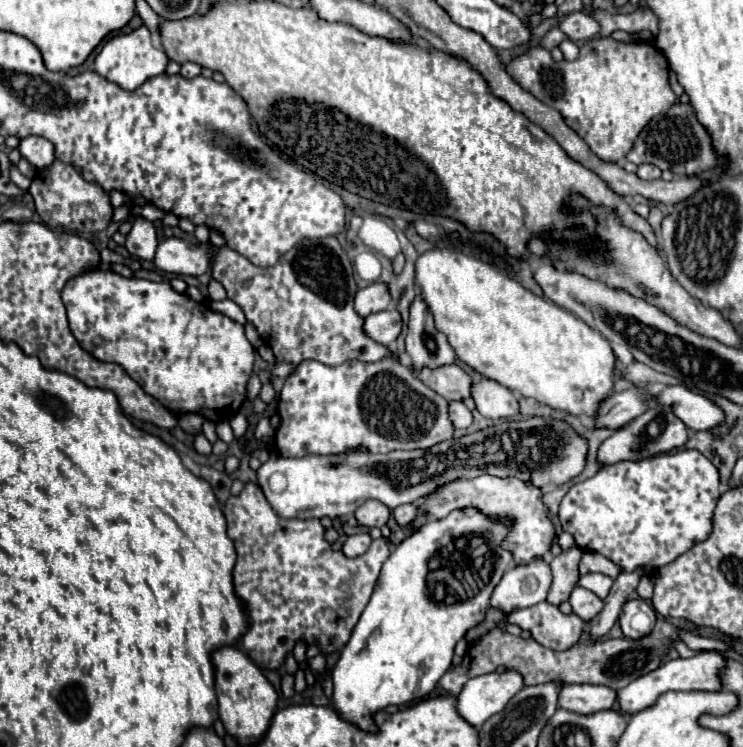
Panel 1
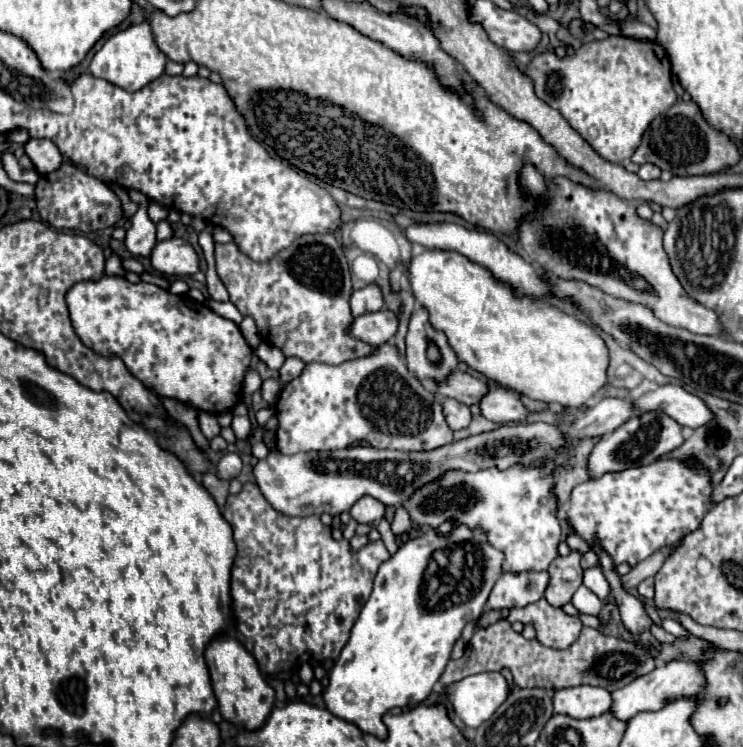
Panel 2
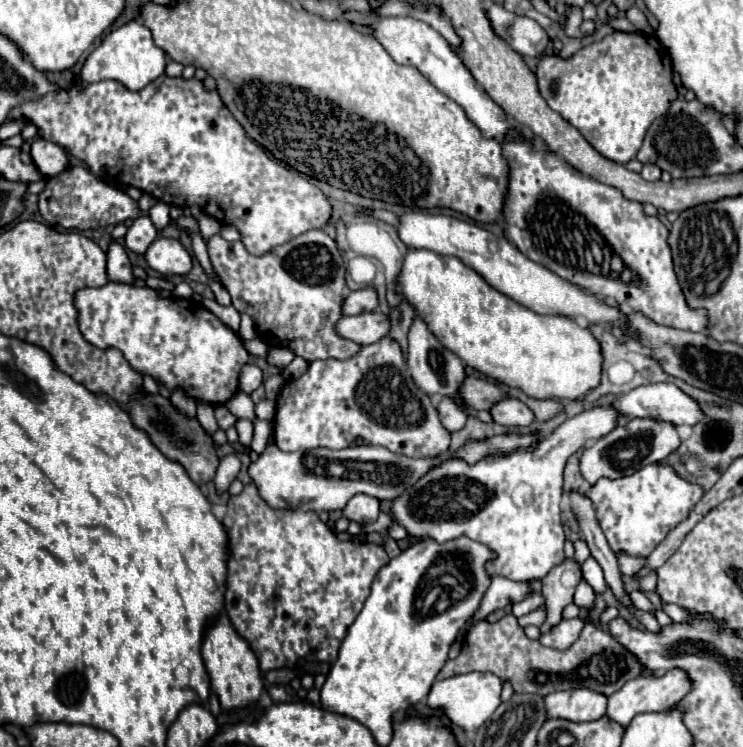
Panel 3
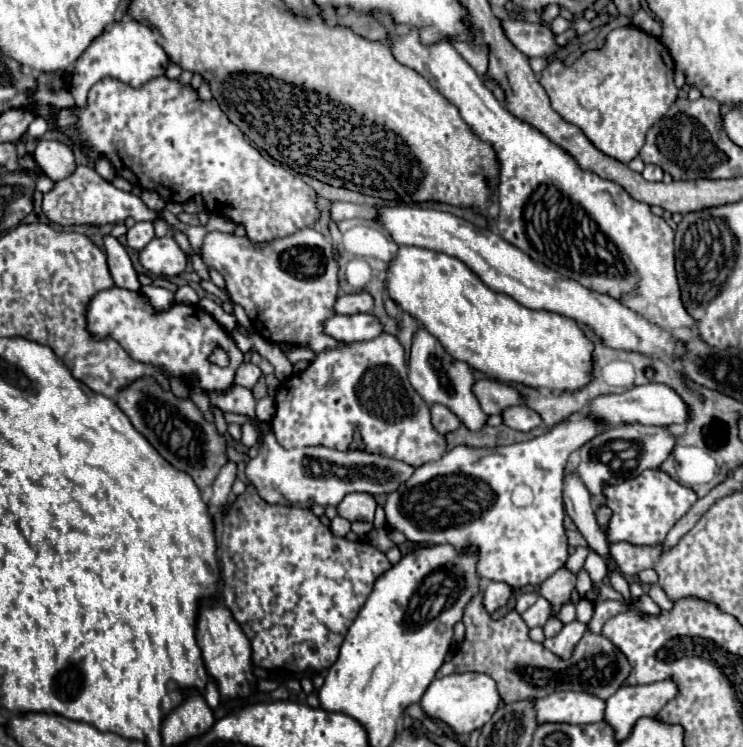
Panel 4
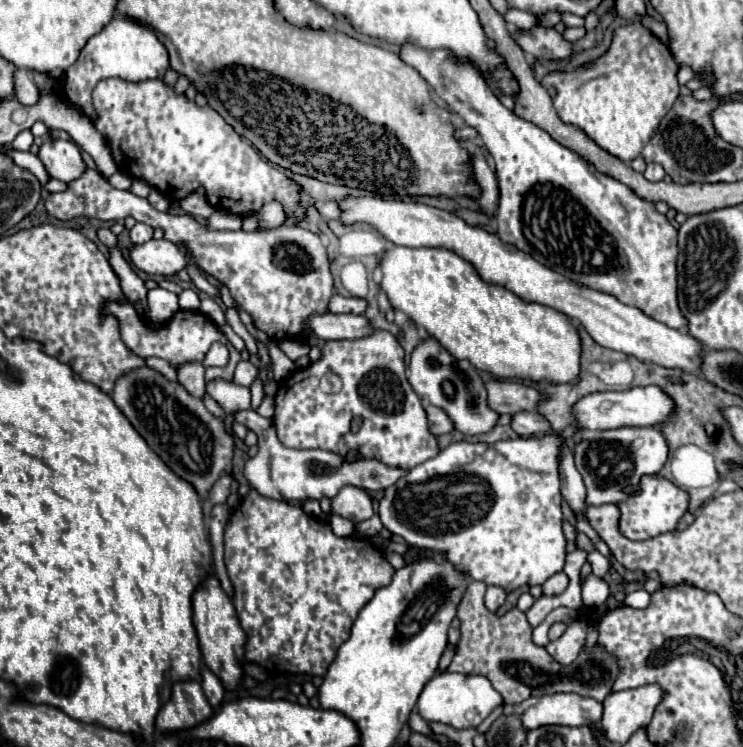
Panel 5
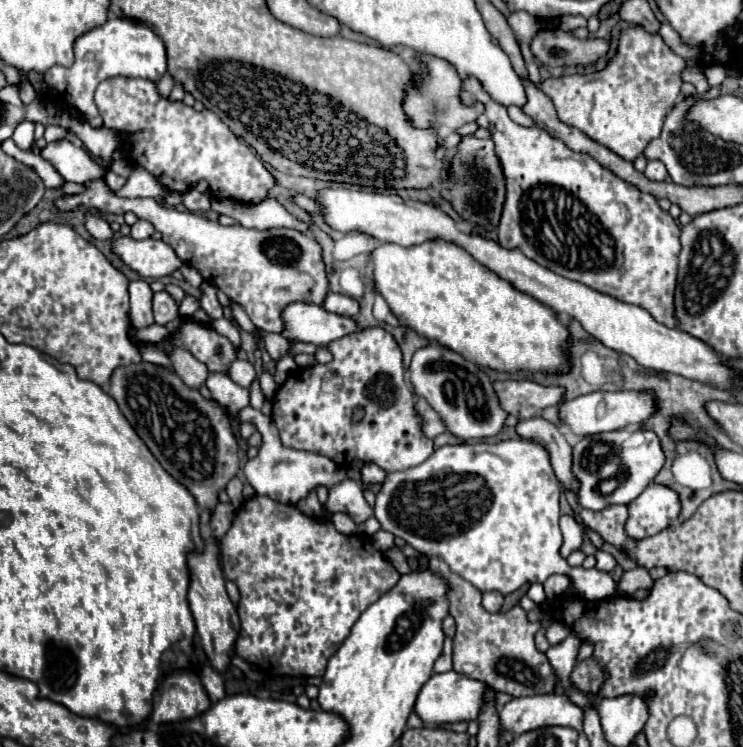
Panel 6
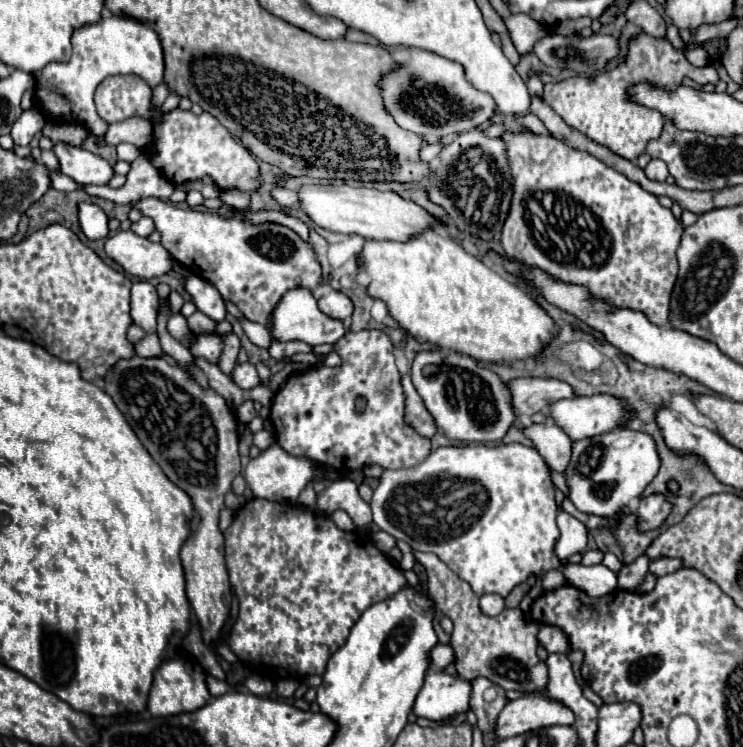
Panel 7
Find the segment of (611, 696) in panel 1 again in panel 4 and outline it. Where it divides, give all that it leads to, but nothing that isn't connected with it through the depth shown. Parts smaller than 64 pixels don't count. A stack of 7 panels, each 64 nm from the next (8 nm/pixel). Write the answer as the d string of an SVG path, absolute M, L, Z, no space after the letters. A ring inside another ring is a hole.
M554 692L534 700L536 722L566 722L592 724L604 718L604 700L588 692Z

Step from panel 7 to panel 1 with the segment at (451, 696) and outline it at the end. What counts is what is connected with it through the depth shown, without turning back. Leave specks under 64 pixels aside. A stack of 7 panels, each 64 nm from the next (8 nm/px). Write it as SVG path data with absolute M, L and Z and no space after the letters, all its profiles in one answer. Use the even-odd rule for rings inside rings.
M508 670L504 674L482 674L470 678L462 686L456 698L456 710L470 726L480 728L490 716L500 712L508 704L508 700L522 688L522 676L514 670Z

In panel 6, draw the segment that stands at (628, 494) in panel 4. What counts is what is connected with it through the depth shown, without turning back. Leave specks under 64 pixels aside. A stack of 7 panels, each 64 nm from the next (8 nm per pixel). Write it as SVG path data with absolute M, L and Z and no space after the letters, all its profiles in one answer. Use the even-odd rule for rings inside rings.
M652 482L634 502L628 504L628 512L630 512L630 516L628 516L628 522L626 522L626 534L630 538L634 538L634 540L642 540L642 538L654 536L660 530L668 528L670 522L678 518L678 514L680 514L680 500L678 500L678 494L672 492L670 488Z

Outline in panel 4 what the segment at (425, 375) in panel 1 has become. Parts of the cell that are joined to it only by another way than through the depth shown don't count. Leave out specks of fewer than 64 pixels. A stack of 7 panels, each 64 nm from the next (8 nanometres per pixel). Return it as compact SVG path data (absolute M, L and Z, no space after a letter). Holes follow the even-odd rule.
M478 380L474 384L474 394L480 400L480 406L486 414L502 414L510 406L526 404L524 396L510 384L498 380Z

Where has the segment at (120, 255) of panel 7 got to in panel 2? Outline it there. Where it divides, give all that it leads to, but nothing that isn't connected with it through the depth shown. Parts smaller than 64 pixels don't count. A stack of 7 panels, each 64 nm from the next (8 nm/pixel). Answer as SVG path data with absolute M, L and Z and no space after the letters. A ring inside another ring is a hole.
M182 238L160 240L150 252L150 264L154 270L168 276L186 276L200 270L198 254Z

